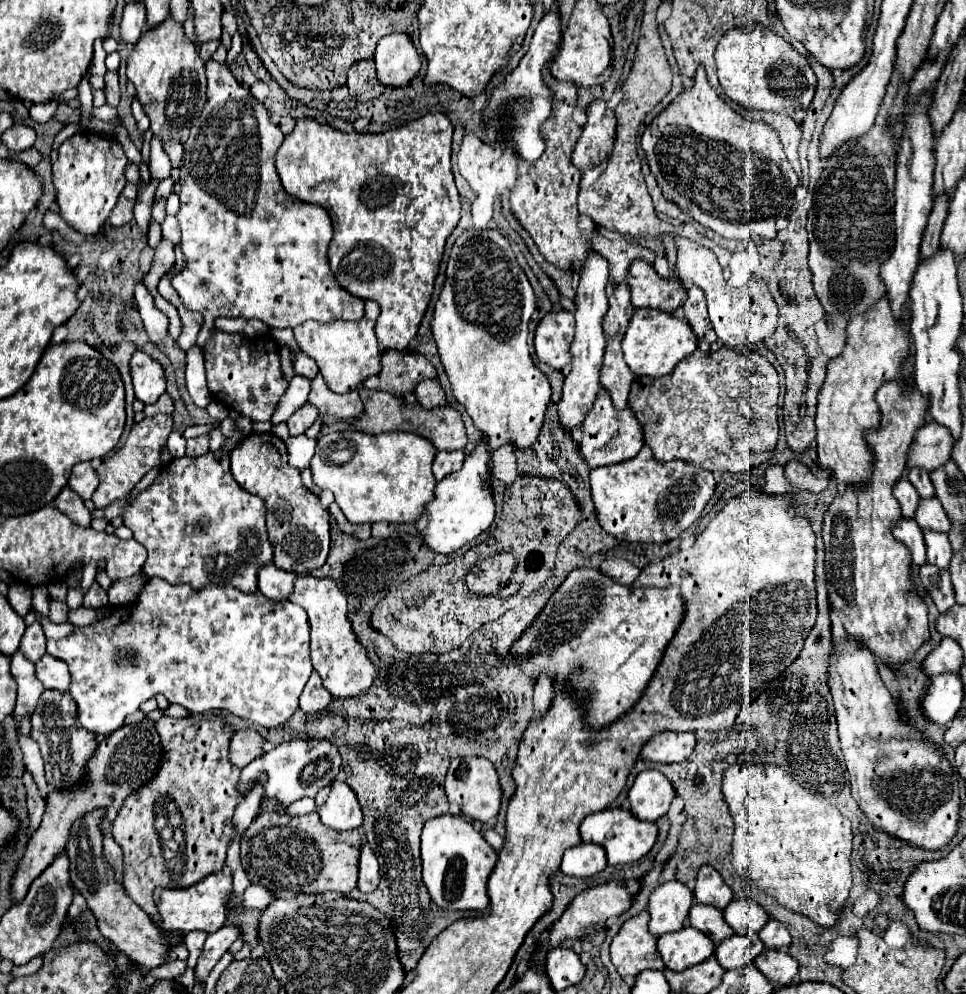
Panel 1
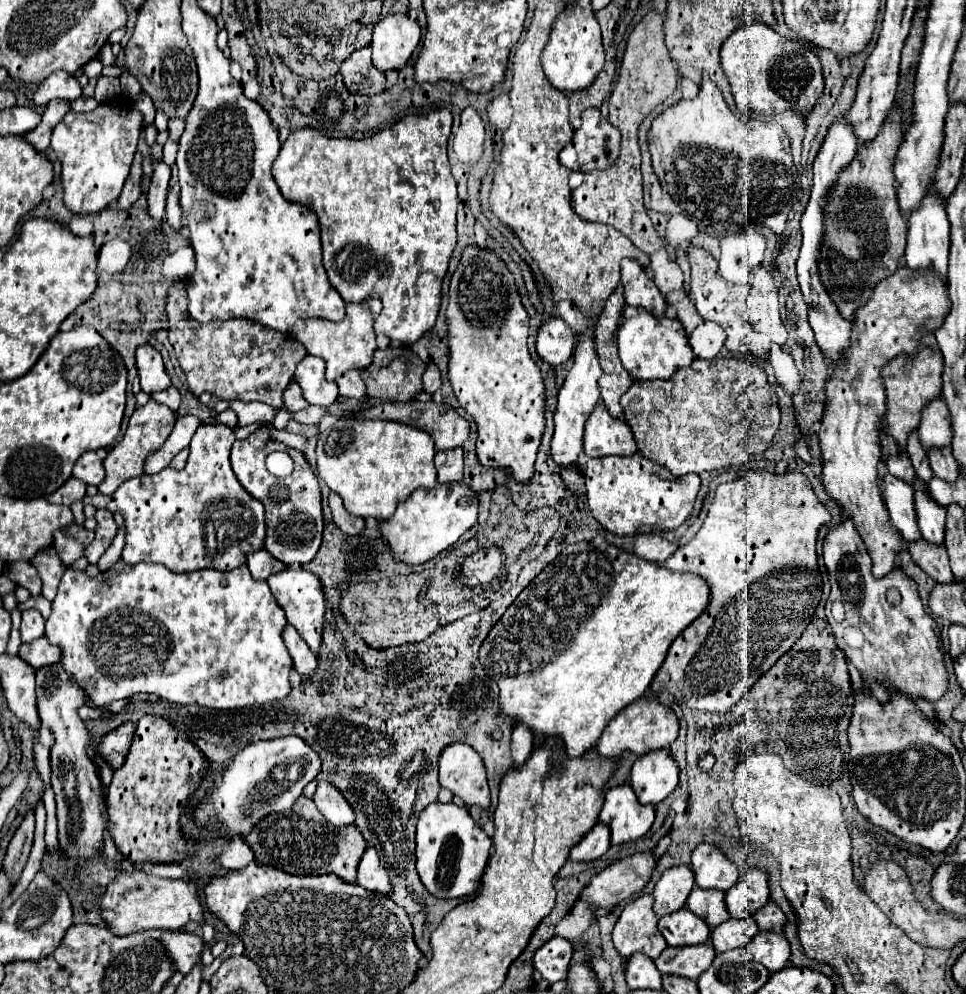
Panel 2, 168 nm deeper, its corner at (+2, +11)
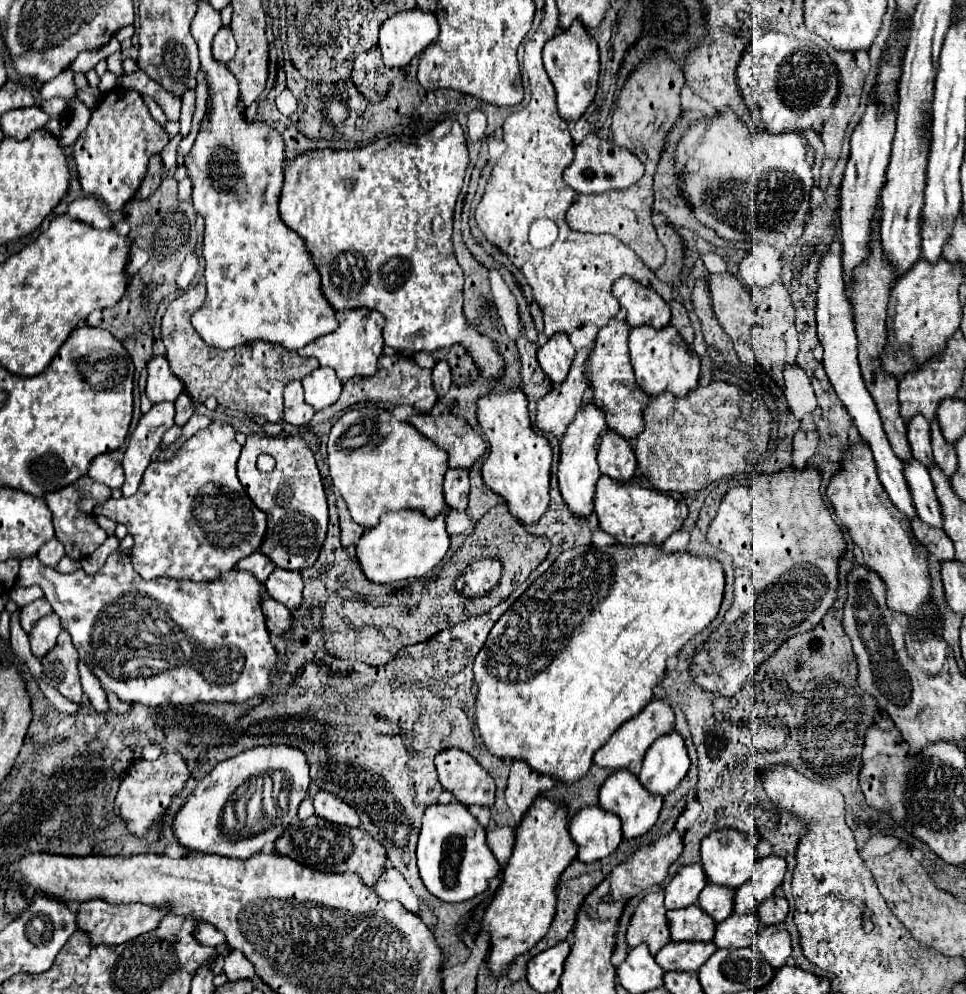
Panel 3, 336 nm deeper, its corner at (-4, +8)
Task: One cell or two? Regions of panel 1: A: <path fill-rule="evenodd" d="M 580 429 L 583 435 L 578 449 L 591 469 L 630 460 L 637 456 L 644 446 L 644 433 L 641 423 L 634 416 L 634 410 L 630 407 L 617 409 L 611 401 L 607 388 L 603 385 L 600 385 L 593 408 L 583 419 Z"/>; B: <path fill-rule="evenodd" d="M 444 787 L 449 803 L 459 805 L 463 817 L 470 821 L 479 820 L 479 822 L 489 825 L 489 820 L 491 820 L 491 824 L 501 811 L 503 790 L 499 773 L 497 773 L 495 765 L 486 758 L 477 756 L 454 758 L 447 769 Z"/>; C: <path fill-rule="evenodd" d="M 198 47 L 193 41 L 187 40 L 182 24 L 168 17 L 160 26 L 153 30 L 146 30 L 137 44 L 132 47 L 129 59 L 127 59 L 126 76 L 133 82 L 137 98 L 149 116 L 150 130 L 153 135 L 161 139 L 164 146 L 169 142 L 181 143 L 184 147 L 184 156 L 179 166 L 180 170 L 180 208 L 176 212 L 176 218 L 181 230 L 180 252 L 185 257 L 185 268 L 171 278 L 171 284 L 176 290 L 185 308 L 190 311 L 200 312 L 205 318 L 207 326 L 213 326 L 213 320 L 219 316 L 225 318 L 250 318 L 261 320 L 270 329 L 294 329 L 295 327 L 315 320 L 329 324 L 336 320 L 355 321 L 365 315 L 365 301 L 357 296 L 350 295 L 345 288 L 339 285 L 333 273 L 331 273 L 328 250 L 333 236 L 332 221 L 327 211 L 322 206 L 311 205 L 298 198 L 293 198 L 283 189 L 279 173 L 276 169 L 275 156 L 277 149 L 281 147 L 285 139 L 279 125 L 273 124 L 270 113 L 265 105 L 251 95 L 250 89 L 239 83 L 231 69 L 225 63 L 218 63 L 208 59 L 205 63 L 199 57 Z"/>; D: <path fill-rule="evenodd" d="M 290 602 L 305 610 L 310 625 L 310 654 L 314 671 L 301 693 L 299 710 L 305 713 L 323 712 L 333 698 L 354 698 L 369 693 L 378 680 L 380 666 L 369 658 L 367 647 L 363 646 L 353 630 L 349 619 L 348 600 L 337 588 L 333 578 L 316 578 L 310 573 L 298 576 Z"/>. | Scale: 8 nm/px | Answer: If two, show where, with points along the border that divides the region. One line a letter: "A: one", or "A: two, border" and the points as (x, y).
A: one
B: one
C: two, border (204, 63), (206, 101), (198, 117), (189, 128), (188, 137), (181, 144)
D: two, border (314, 671), (318, 674), (322, 685), (333, 697)

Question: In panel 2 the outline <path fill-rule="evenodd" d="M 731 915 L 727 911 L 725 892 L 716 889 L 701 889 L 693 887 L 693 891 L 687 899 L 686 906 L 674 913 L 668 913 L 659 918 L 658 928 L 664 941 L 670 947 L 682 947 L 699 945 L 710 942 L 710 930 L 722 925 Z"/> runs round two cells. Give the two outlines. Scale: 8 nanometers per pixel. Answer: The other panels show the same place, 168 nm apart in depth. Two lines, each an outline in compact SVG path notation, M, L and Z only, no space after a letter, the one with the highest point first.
M693 887L693 891L687 899L686 907L697 917L703 919L709 925L710 930L731 918L725 903L725 892L716 889Z
M686 906L659 918L658 928L670 947L710 942L710 927Z

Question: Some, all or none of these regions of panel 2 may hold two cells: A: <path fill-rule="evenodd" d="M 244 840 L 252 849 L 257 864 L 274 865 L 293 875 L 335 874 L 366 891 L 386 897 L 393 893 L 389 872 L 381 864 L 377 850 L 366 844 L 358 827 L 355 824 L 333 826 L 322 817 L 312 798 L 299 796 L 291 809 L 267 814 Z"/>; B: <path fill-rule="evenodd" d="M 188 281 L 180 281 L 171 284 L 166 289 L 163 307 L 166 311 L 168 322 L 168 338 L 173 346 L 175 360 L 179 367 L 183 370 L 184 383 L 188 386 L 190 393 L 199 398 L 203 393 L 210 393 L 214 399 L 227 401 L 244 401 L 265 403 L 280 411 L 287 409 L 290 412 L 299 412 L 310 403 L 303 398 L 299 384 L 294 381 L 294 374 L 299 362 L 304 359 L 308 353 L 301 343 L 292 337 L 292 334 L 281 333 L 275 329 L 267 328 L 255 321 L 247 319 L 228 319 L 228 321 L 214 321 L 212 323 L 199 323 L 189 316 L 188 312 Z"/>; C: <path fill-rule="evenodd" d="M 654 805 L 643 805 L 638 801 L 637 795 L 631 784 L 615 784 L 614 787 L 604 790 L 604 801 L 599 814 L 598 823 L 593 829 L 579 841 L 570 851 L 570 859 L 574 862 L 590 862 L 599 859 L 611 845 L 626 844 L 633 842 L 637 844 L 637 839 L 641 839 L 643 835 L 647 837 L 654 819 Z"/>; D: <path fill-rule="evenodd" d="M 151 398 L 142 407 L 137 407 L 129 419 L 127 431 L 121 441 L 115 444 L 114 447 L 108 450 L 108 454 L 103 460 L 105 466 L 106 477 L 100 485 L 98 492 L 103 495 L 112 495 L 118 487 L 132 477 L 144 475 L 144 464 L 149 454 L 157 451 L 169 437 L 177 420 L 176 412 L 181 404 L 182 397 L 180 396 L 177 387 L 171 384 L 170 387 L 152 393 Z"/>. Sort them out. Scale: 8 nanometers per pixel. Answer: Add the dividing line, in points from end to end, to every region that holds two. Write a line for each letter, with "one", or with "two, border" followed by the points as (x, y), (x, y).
A: two, border (368, 846), (358, 862), (356, 883)
B: two, border (293, 380), (282, 391), (281, 397), (284, 406)
C: two, border (598, 822), (600, 821), (607, 826), (609, 841), (612, 844)
D: two, border (151, 398), (165, 404), (175, 412)

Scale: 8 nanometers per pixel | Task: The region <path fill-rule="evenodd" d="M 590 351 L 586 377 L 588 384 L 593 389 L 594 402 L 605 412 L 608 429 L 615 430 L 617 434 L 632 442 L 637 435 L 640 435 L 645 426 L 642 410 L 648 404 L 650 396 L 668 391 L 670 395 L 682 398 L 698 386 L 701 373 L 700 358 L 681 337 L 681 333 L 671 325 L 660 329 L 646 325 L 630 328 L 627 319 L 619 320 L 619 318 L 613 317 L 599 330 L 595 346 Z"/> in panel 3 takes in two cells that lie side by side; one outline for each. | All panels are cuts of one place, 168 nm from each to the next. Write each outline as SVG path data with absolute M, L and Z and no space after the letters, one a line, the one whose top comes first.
M613 317L597 334L595 346L590 350L586 367L588 384L593 389L593 399L605 412L608 429L634 441L645 426L642 416L643 407L650 400L642 388L637 385L628 351L630 326L625 320Z
M646 325L630 328L628 351L637 385L647 395L653 396L668 391L670 395L682 398L698 386L700 358L673 326L667 325L660 329Z

